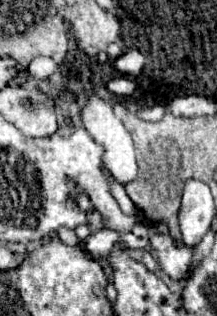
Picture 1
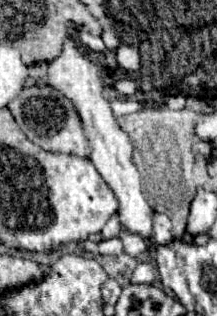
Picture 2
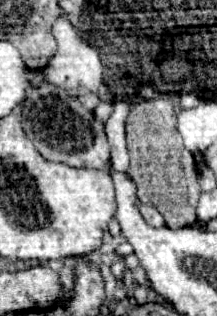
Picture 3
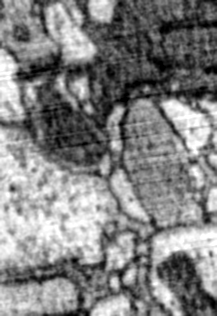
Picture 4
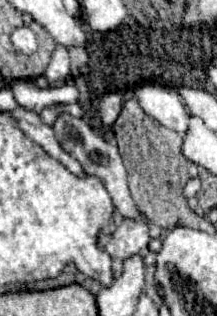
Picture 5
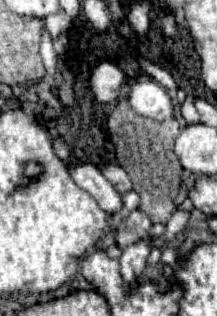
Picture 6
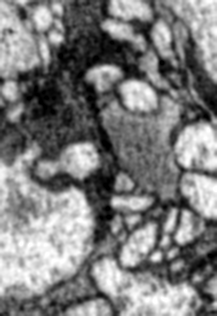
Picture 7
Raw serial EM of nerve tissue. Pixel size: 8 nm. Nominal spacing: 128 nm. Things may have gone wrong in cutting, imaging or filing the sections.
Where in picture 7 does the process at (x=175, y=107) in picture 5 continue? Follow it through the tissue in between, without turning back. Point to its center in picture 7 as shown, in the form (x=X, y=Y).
(x=136, y=95)

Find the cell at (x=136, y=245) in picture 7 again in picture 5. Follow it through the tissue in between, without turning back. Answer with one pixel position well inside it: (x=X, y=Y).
(x=116, y=304)

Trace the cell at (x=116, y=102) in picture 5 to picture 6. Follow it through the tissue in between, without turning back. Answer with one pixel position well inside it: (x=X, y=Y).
(x=107, y=79)

